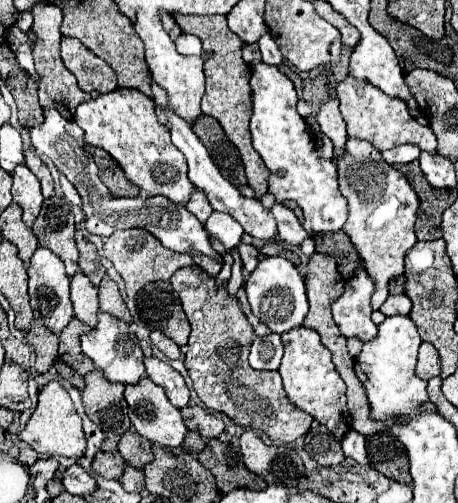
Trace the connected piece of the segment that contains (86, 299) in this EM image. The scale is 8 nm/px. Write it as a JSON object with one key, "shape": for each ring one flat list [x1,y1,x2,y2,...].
{"shape":[[80,270,76,272,76,276,72,276,70,296,72,296,76,318,92,328,96,324,96,314,98,314,98,294,96,288]]}

